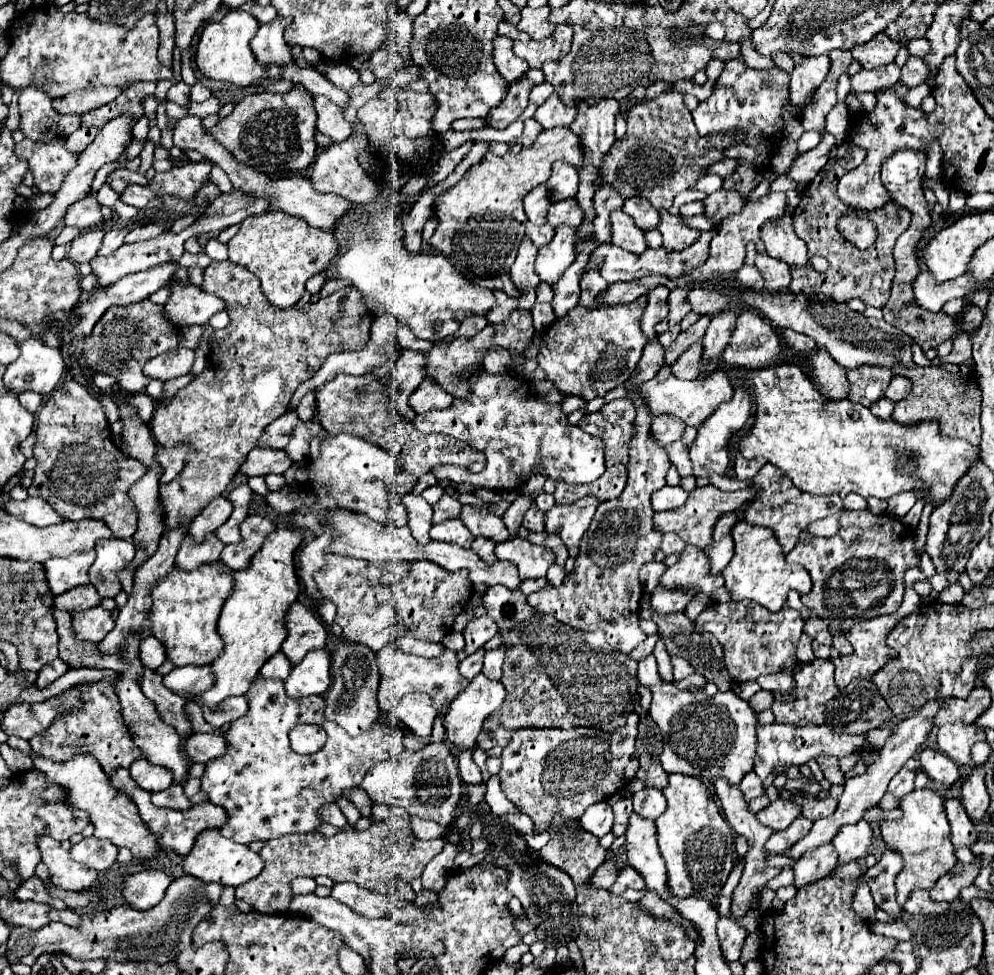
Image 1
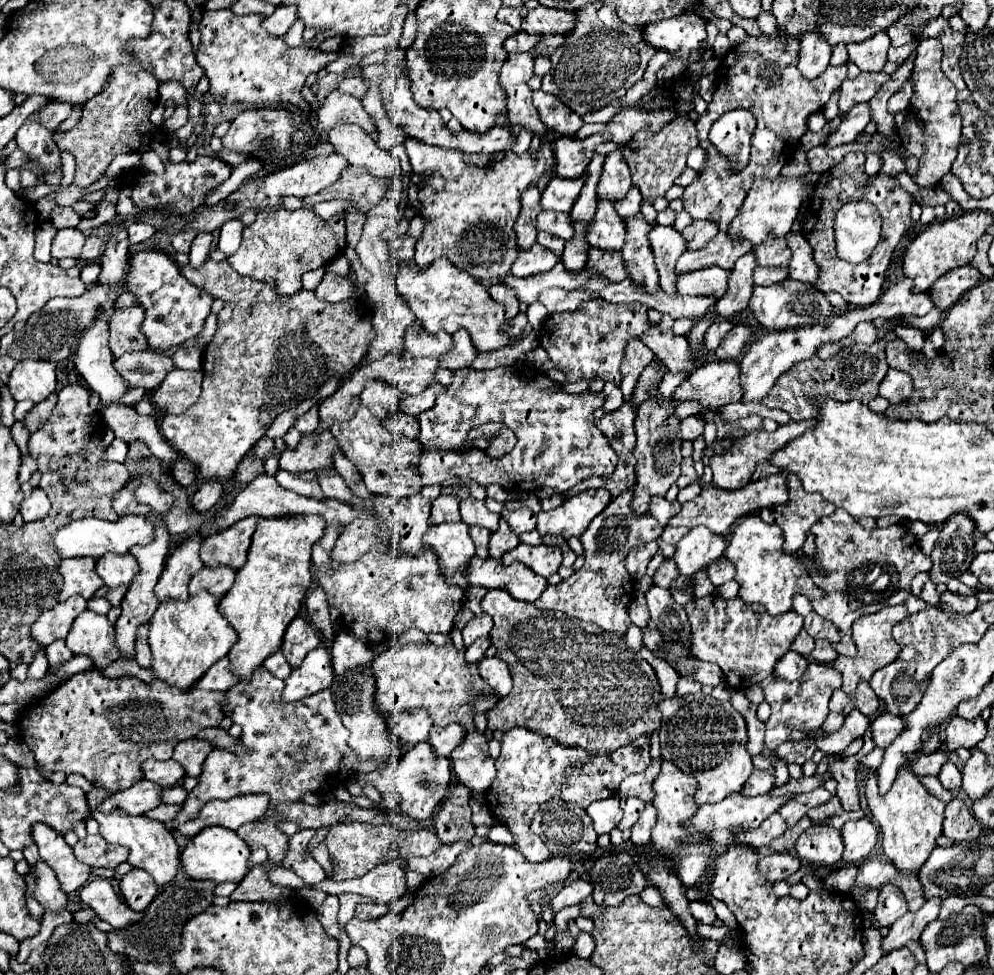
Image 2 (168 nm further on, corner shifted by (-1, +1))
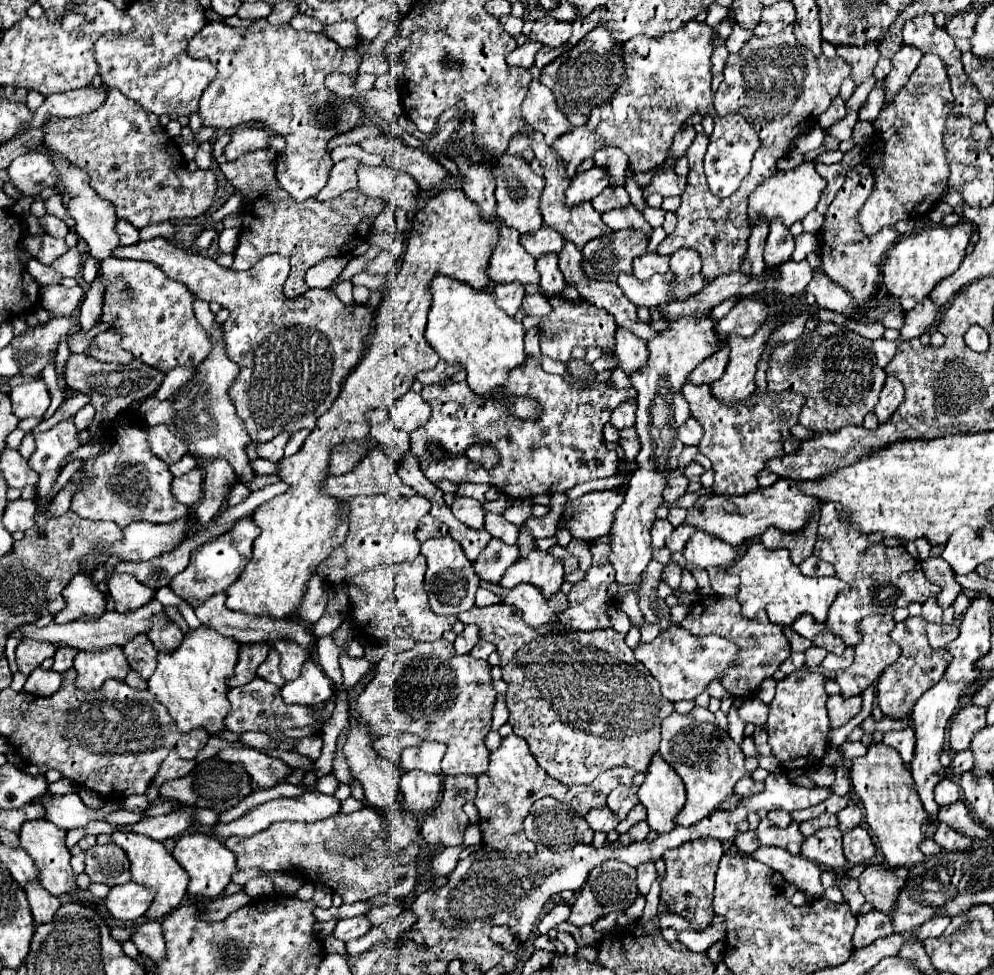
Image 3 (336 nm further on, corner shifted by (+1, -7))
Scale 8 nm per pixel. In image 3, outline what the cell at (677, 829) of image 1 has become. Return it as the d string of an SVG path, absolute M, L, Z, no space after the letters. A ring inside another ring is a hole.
M659 755L653 757L647 773L645 783L639 787L639 799L647 809L649 827L661 835L677 827L677 813L687 801L685 785L671 765L661 761Z

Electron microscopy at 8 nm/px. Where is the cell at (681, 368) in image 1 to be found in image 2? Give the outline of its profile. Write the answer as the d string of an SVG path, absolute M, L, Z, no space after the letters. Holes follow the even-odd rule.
M717 319L705 333L705 347L709 351L715 351L715 347L723 341L723 337L733 329L733 321L721 321Z

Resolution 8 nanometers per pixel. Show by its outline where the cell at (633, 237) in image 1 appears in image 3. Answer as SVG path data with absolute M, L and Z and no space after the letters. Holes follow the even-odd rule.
M527 131L527 139L531 141L531 147L535 151L535 157L539 159L541 167L543 167L543 177L545 177L545 189L541 191L541 201L539 201L539 211L543 215L543 223L555 231L559 231L567 241L575 243L579 249L583 249L583 245L587 241L591 241L593 237L603 237L603 235L611 235L613 229L609 229L603 219L601 213L597 213L593 209L591 203L585 205L575 205L573 209L563 205L565 199L565 189L569 187L569 177L565 177L565 169L561 169L561 159L557 157L557 153L553 153L553 149L545 143L545 139L541 137L541 133L535 131Z

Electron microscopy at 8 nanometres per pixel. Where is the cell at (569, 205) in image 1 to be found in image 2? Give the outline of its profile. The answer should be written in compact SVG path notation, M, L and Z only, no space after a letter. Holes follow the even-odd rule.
M539 213L535 221L537 231L547 231L555 237L561 237L563 241L569 241L573 237L573 225L571 217L567 213Z

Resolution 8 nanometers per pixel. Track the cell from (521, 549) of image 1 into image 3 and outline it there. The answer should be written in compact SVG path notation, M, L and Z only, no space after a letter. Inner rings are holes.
M531 551L529 555L517 559L503 575L501 585L513 589L519 583L531 583L539 587L547 597L557 593L563 583L563 565L559 559L549 555L547 551Z

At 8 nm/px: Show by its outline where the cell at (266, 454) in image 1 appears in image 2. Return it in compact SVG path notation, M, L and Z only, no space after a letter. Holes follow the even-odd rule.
M329 431L319 435L319 443L313 445L311 435L305 435L295 451L283 451L279 457L279 469L289 473L317 471L333 465L333 455L339 451L339 443Z

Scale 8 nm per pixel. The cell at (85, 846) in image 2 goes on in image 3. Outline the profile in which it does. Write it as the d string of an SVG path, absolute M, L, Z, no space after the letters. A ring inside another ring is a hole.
M113 843L93 845L85 851L85 873L93 883L105 883L109 887L127 883L131 879L127 855Z

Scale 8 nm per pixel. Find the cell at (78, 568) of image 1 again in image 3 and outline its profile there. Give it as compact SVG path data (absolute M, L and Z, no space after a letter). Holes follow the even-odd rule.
M83 573L73 575L69 585L63 589L65 607L55 615L55 623L69 623L81 615L101 615L105 613L105 599L103 593L97 589L93 579Z

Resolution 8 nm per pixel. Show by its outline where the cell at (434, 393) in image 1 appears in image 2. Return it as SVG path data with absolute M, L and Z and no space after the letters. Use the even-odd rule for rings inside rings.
M435 381L435 385L429 385L423 393L413 395L413 397L403 397L403 399L399 401L399 409L401 409L403 413L407 413L407 415L417 417L419 413L431 409L431 407L435 405L435 397L437 397L439 393L443 393L443 391L445 391L445 387Z

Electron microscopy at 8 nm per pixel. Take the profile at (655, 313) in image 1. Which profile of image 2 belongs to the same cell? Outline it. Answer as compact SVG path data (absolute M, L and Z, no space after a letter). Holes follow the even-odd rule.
M637 213L635 217L625 217L623 221L627 225L627 243L623 245L621 253L629 277L635 283L641 283L647 293L655 293L659 289L659 275L647 241L647 233L651 231L651 225L645 221L641 213Z

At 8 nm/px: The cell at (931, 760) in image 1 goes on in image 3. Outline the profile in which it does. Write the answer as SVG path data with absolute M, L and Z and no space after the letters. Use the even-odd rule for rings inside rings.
M943 779L937 783L935 787L935 801L937 805L951 805L955 801L959 801L961 795L959 795L959 787L951 781L951 779Z

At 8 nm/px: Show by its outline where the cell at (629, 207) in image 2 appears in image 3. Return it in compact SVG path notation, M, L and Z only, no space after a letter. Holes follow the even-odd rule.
M623 187L617 189L605 189L601 197L595 197L591 201L599 213L607 213L613 209L625 209L629 205L629 193Z

